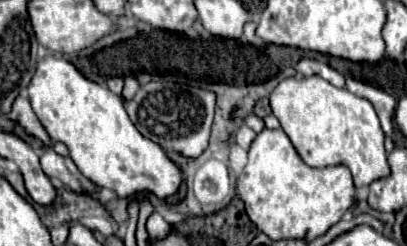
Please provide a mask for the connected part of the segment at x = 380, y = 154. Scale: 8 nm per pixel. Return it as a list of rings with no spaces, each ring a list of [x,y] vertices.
[[[314,75],[306,79],[284,79],[272,91],[270,107],[306,165],[346,165],[354,177],[356,189],[368,187],[374,179],[384,179],[390,175],[384,149],[384,133],[368,99],[362,99],[348,89],[338,89],[322,77]]]

